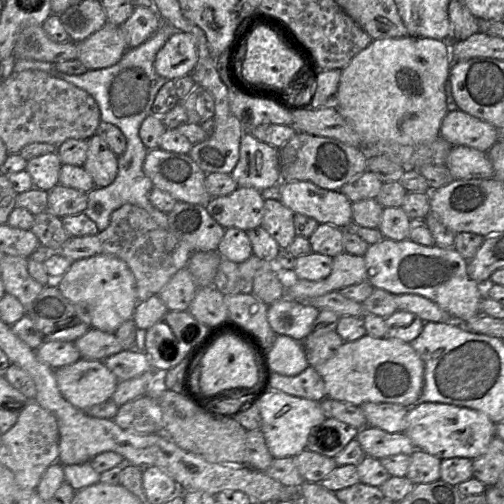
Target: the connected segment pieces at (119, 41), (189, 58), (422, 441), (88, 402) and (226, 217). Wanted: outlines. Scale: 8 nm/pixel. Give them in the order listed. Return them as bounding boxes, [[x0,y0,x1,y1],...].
[[76,22,128,70],[154,30,196,80],[405,401,495,460],[55,358,119,411],[205,187,264,232]]

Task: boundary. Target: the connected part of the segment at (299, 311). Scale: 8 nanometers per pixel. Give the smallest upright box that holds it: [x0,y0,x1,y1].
[267,298,319,342]

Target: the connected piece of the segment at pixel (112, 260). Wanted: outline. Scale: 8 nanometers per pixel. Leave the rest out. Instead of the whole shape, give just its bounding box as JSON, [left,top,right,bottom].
[52,255,138,333]

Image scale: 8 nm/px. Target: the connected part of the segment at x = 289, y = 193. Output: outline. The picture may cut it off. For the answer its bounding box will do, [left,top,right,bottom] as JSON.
[280,181,353,228]

